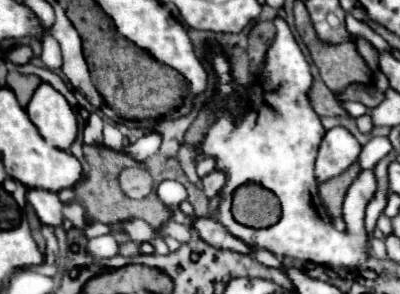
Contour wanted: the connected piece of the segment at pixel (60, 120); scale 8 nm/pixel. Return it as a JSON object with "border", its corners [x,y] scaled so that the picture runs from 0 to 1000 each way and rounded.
{"border":[[[105,279],[85,313],[65,381],[120,490],[150,510],[175,510],[195,456],[195,422],[170,340],[145,306]]]}

